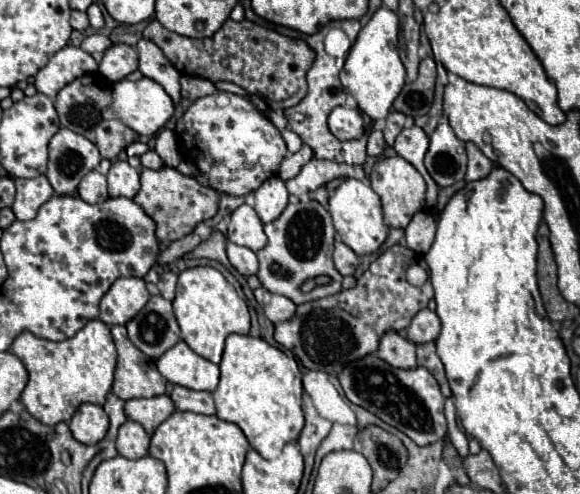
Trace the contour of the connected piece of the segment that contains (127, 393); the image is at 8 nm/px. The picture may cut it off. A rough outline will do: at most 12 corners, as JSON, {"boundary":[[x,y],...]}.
{"boundary":[[111,327],[119,355],[113,393],[123,401],[163,395],[155,361]]}

